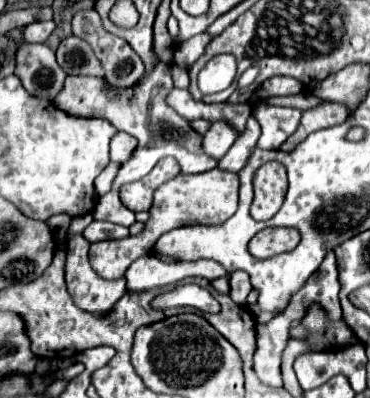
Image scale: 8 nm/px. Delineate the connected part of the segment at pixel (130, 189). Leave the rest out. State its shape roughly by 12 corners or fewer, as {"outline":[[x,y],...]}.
{"outline":[[163,158],[145,178],[119,190],[135,212],[149,210],[155,190],[179,176],[173,158]]}

